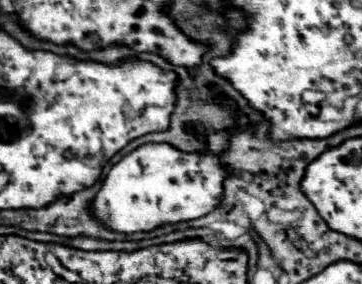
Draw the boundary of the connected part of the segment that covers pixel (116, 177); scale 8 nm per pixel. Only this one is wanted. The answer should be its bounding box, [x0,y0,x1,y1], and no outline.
[89,134,227,234]

